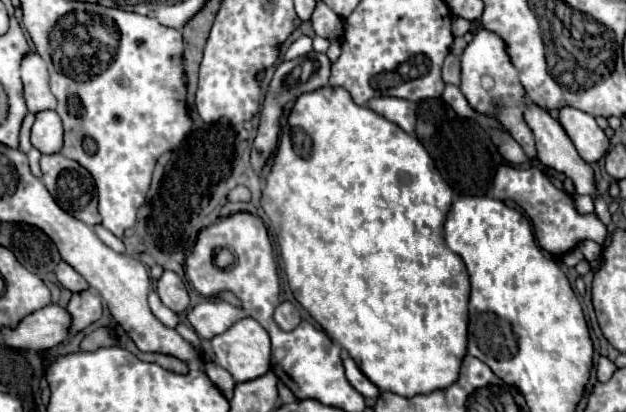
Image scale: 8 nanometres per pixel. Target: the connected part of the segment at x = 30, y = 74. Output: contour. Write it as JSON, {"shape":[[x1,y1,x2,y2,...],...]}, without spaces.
{"shape":[[30,53,22,61,22,83,24,97,30,113,38,113,44,109,54,109,56,99,50,93,46,63,38,53]]}

